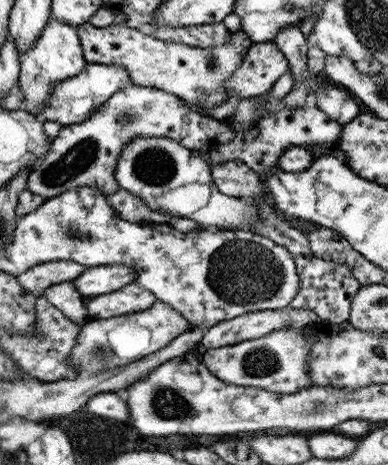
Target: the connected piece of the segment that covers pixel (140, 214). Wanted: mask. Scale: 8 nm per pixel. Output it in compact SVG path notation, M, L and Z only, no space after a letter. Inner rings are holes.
M118 189L118 192L107 195L107 198L113 210L126 222L146 226L150 226L150 224L166 224L171 228L172 216L170 214L164 214L164 212L148 208L144 204L144 200L140 200L138 196L130 194L130 191Z

